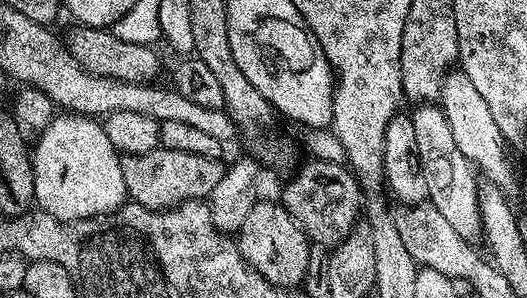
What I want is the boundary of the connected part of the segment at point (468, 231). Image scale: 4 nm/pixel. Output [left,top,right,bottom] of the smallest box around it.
[409,103,482,243]

